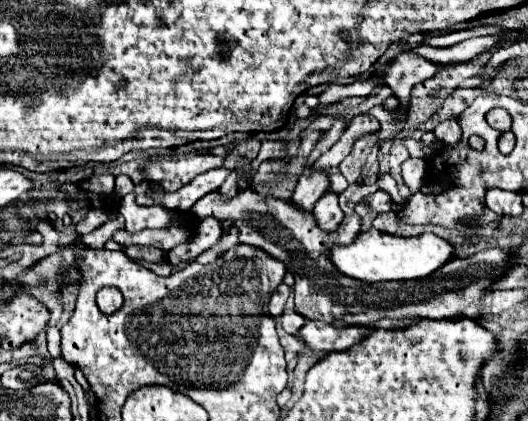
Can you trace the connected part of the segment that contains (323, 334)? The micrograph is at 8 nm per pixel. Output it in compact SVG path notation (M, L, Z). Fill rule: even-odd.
M386 174L372 185L349 185L345 193L341 193L341 209L345 219L341 221L339 229L333 233L325 233L317 227L313 213L305 213L297 209L289 201L261 197L259 193L245 189L239 191L233 199L227 199L219 191L207 193L199 199L191 213L199 219L215 217L217 221L233 221L239 227L241 235L239 241L251 247L259 247L267 251L273 259L285 263L285 269L295 277L293 295L295 295L295 311L303 315L307 321L297 337L305 341L309 347L317 351L345 351L355 343L361 343L369 335L369 327L375 325L379 319L451 319L457 315L479 317L481 297L487 287L503 275L511 265L511 253L503 249L485 249L467 259L451 259L439 271L435 271L427 279L415 279L411 283L355 283L355 279L347 279L347 275L339 275L335 265L331 263L331 247L347 245L357 239L361 233L361 217L353 211L355 203L359 203L369 193L384 190L392 196L397 204L405 203L394 188L394 179ZM335 319L343 319L343 323L351 323L349 327L337 331L335 327L327 325Z

